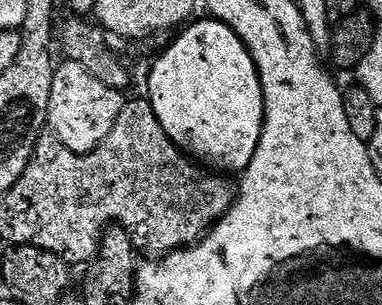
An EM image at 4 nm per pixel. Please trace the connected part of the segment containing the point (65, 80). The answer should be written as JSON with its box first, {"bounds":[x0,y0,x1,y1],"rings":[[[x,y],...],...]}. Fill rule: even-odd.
{"bounds":[46,60,124,154],"rings":[[[66,60],[63,63],[54,71],[46,121],[52,133],[72,148],[72,152],[87,154],[104,141],[108,132],[112,132],[116,116],[120,116],[124,105],[124,94],[104,84],[104,80],[96,80],[96,76],[78,62]]]}

